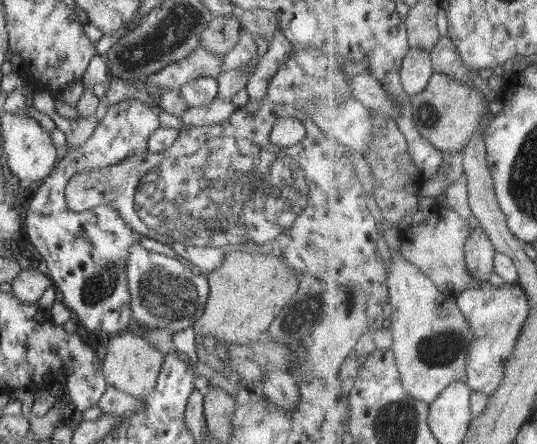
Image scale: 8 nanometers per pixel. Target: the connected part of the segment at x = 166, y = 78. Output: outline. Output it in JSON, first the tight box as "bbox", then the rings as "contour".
{"bbox":[147,46,222,90],"contour":[[[199,46],[188,57],[167,65],[147,79],[154,87],[179,90],[183,84],[200,76],[217,78],[222,59],[222,54],[212,53]]]}

